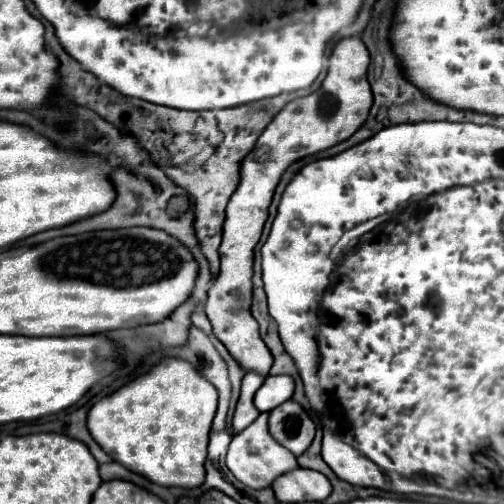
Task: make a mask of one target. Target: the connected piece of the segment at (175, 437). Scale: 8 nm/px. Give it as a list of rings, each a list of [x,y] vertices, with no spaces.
[[[164,359],[156,365],[148,375],[128,383],[116,393],[100,399],[88,413],[88,429],[94,441],[118,463],[128,467],[130,471],[150,479],[162,487],[184,487],[194,489],[204,483],[204,461],[208,435],[212,427],[212,419],[216,413],[218,393],[216,389],[196,373],[196,369],[182,359]]]

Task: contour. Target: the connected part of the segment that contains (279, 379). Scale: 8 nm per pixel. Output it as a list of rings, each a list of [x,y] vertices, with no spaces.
[[[268,375],[262,387],[254,395],[258,411],[272,411],[274,407],[288,401],[294,393],[294,379],[288,375]]]

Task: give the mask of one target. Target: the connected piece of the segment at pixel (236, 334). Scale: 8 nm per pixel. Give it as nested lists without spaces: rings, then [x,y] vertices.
[[[358,35],[342,39],[330,55],[330,67],[322,87],[306,97],[290,101],[272,119],[272,123],[258,137],[256,147],[242,161],[240,185],[236,193],[230,197],[230,203],[226,207],[224,239],[220,245],[220,257],[222,257],[220,275],[214,279],[208,291],[204,313],[212,323],[214,335],[224,343],[224,347],[230,351],[230,355],[240,363],[244,371],[268,375],[274,361],[272,353],[268,351],[268,347],[260,337],[258,323],[250,313],[254,247],[268,219],[268,207],[272,203],[274,189],[282,173],[290,167],[290,163],[306,155],[326,151],[346,141],[366,121],[368,111],[372,107],[372,91],[366,79],[368,61],[370,61],[368,49]]]

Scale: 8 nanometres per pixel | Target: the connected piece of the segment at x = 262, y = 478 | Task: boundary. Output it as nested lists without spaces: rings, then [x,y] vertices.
[[[260,413],[260,417],[248,427],[244,429],[242,433],[234,435],[232,437],[232,443],[230,443],[230,449],[228,449],[228,457],[226,457],[226,465],[228,469],[232,471],[232,475],[242,481],[246,487],[250,489],[264,489],[264,487],[270,487],[272,481],[290,471],[290,469],[296,469],[298,463],[296,463],[296,455],[290,453],[288,449],[284,449],[282,445],[278,445],[272,435],[268,433],[268,413]]]

